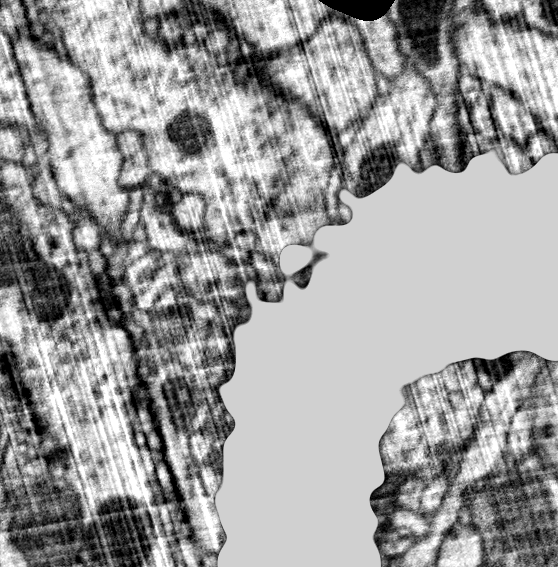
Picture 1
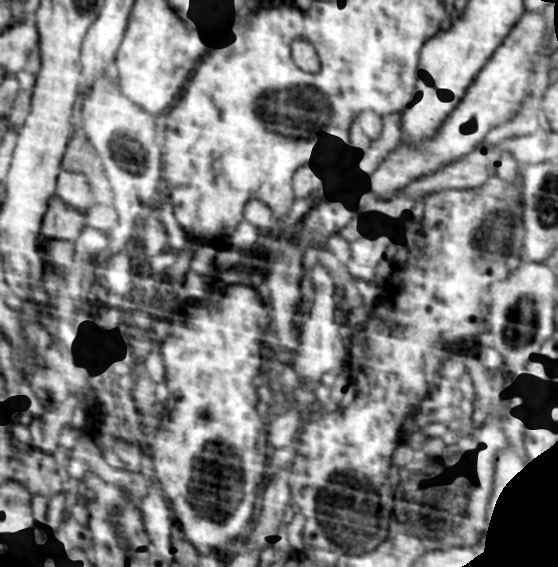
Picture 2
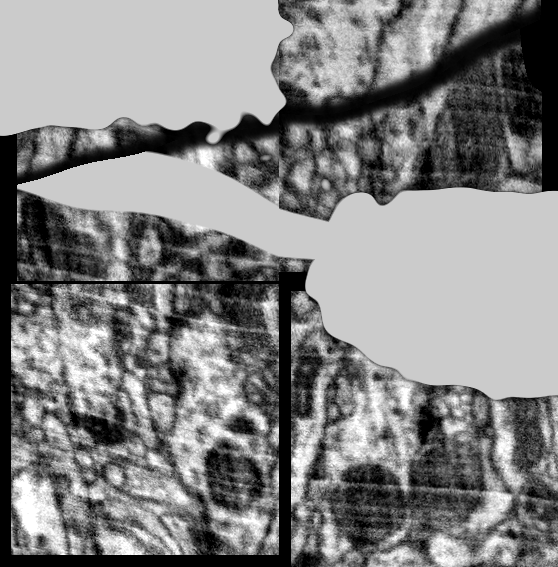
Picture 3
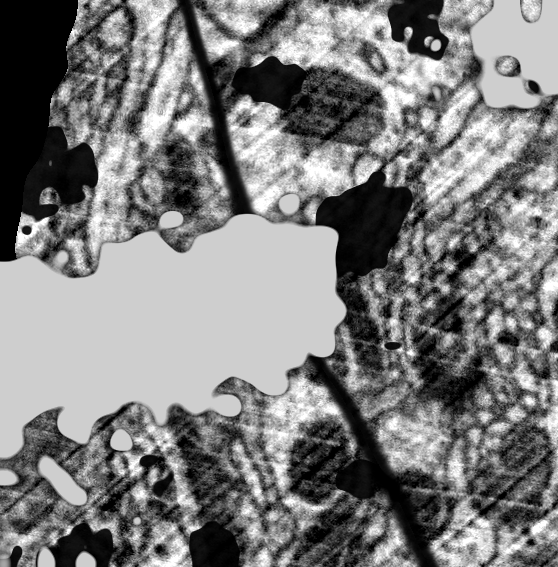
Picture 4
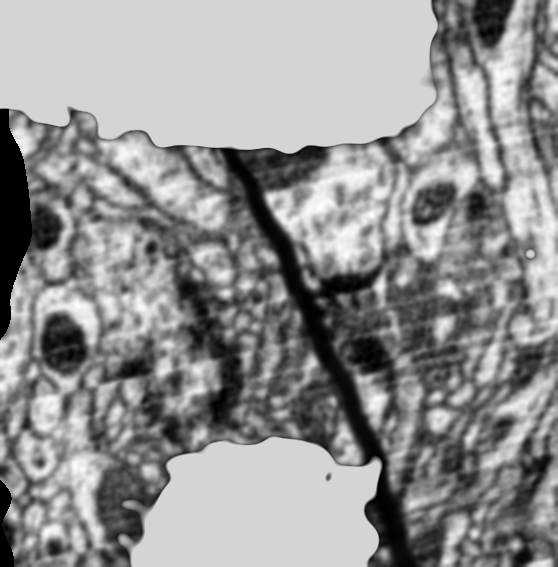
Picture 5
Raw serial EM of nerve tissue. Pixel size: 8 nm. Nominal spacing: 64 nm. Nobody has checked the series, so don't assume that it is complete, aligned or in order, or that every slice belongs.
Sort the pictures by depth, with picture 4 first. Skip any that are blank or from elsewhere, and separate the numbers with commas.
4, 5, 2, 3, 1

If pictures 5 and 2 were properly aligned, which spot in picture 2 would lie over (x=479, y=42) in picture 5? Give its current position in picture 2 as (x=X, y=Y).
(x=93, y=0)

